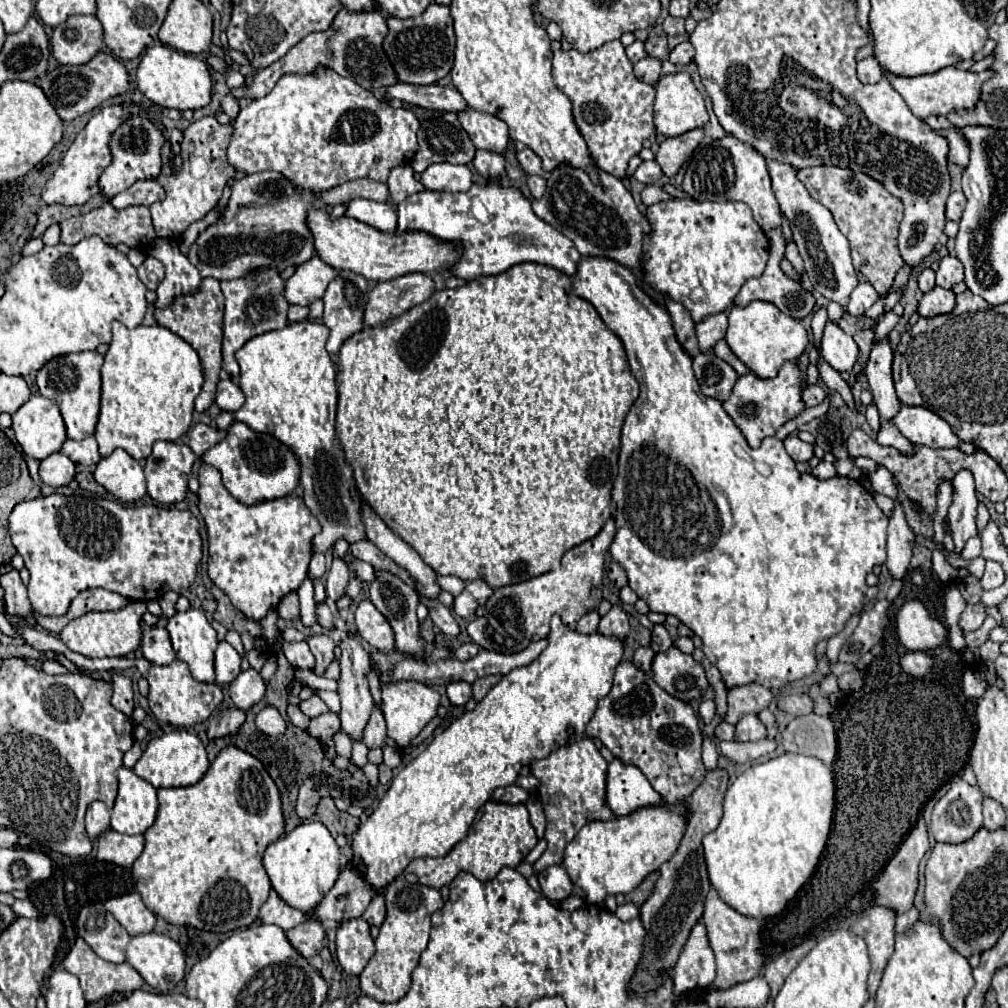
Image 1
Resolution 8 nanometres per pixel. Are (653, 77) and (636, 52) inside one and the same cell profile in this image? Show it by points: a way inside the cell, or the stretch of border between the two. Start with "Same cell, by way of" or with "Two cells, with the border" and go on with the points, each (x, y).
Two cells, with the border (634, 64), (637, 63), (637, 61), (641, 61), (641, 59), (644, 59), (648, 56)

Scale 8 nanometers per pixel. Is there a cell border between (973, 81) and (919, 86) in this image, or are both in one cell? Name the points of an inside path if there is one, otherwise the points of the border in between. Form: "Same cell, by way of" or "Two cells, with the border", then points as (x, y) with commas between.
Same cell, by way of (948, 94)

